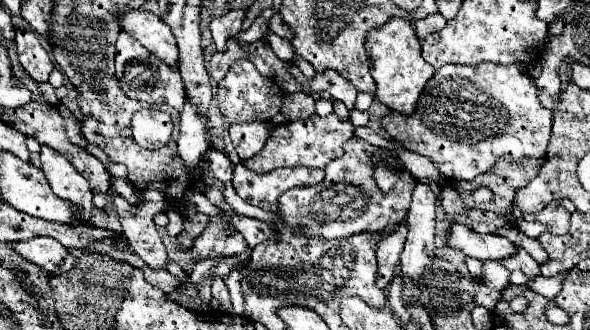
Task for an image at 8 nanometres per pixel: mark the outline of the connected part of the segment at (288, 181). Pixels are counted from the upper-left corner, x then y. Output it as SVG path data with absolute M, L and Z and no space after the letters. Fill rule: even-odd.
M244 165L234 167L232 185L236 193L264 211L276 211L276 199L292 187L318 185L324 179L322 169L274 169L272 173L258 175Z

